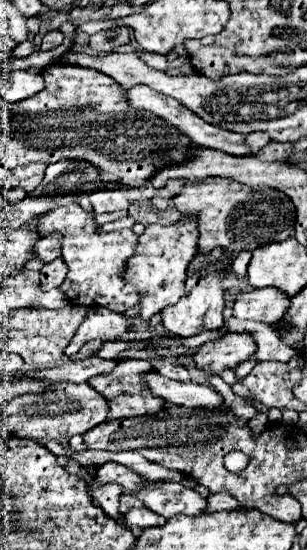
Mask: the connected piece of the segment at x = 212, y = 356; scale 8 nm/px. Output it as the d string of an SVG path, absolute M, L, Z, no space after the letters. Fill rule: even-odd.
M229 332L215 342L203 344L195 352L193 360L195 360L197 368L219 376L223 370L227 370L227 368L235 370L237 364L249 360L255 354L255 350L257 350L257 346L255 346L255 340L251 334Z

